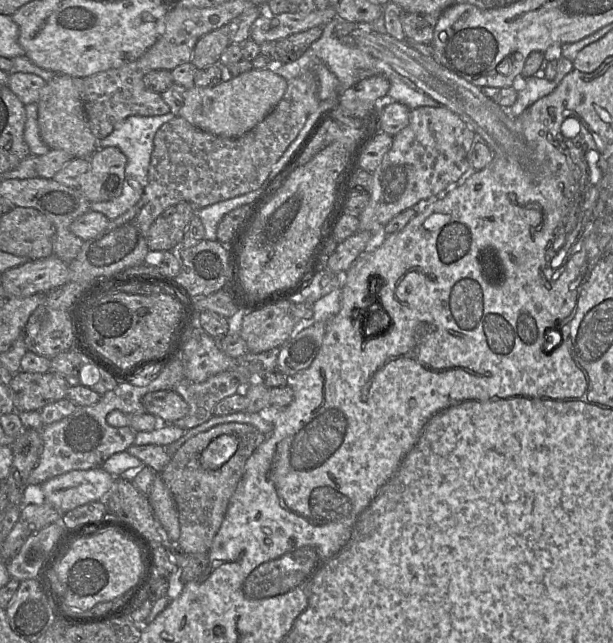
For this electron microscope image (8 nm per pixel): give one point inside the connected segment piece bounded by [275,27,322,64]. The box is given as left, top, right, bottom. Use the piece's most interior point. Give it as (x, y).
(291, 48)

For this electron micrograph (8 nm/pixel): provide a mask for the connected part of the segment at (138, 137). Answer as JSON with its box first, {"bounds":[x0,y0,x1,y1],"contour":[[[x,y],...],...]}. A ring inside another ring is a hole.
{"bounds":[90,112,176,220],"contour":[[[172,112],[157,116],[129,116],[117,123],[114,130],[107,137],[99,140],[99,148],[117,147],[127,157],[125,167],[125,181],[122,194],[112,200],[91,202],[90,210],[104,214],[109,220],[114,220],[132,208],[142,197],[144,188],[148,184],[148,170],[153,151],[153,140],[157,130],[166,122],[176,117]]]}

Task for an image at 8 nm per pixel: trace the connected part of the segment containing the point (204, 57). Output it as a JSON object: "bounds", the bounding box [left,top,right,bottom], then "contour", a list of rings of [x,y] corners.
{"bounds":[190,25,230,69],"contour":[[[224,25],[217,30],[203,35],[197,41],[190,62],[197,69],[203,69],[215,64],[230,44],[229,36],[226,34],[226,25]]]}

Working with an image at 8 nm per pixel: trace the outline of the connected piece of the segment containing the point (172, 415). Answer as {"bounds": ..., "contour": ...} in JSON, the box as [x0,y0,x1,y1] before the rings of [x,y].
{"bounds":[142,390,189,424],"contour":[[[174,390],[147,393],[142,398],[142,404],[147,413],[160,418],[166,424],[173,424],[189,411],[188,404]]]}

